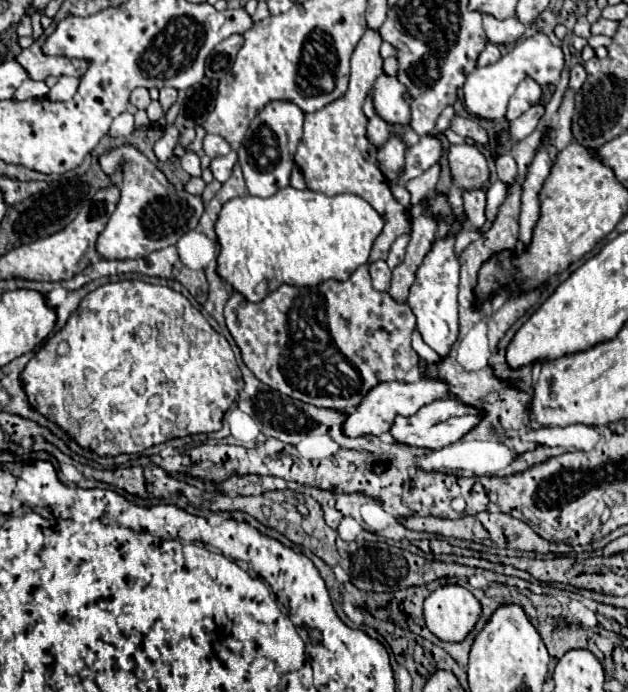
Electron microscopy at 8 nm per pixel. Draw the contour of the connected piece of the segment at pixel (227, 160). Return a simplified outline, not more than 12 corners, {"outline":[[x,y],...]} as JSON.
{"outline":[[237,153],[211,161],[211,173],[217,181],[231,177]]}

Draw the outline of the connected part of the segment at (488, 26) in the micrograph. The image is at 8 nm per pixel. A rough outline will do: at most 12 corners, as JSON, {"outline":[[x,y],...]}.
{"outline":[[483,15],[487,39],[515,43],[525,33],[517,17]]}

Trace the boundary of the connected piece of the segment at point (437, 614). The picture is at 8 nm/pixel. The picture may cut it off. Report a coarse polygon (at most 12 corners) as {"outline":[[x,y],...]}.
{"outline":[[461,585],[437,587],[423,603],[427,629],[457,643],[481,605]]}

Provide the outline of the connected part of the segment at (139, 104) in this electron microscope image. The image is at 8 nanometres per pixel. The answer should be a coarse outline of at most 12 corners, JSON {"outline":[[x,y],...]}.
{"outline":[[137,87],[131,101],[137,109],[147,109],[151,103],[149,89]]}

